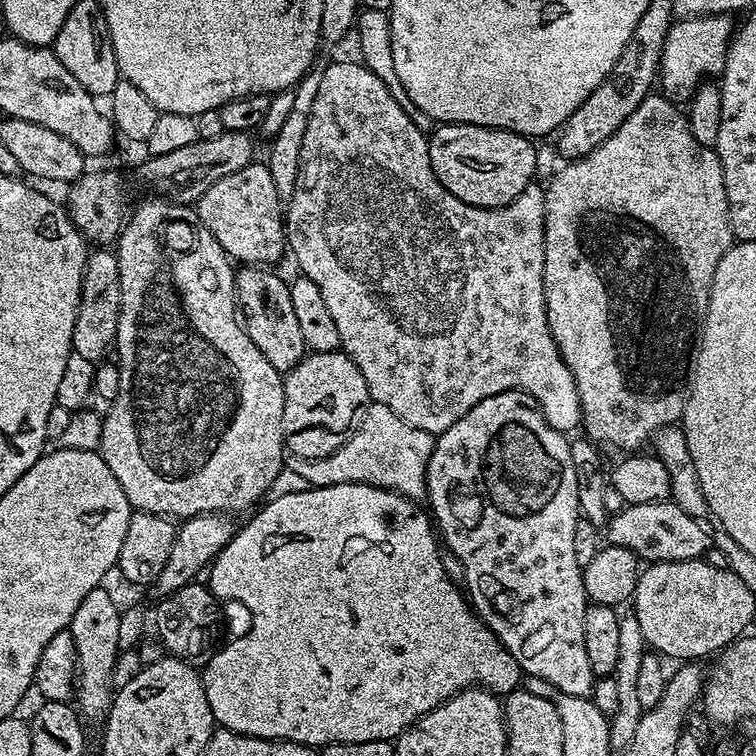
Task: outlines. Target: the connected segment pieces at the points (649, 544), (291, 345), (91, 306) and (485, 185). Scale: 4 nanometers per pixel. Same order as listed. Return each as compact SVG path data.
M671 499L630 504L619 509L607 521L606 540L609 545L617 544L630 550L644 562L661 564L679 560L698 560L710 547L709 529L704 529L698 521L696 516L686 514L686 510L672 503Z
M244 266L236 272L236 303L238 315L250 342L262 350L262 355L274 370L286 374L306 354L302 333L298 327L298 318L294 314L294 305L290 303L290 284L268 266Z
M100 246L89 251L82 278L78 318L74 318L74 334L72 335L72 351L82 354L82 358L93 362L105 359L107 352L113 351L116 342L116 331L120 321L122 306L122 286L120 271L115 251Z
M437 123L433 128L436 129L428 136L430 166L438 182L454 198L462 198L462 202L479 208L501 208L514 202L533 183L537 145L529 137L473 124Z

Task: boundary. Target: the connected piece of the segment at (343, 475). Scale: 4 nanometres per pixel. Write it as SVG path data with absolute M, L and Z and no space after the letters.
M372 402L369 403L362 422L358 422L358 430L354 430L354 434L345 444L338 446L338 450L334 450L334 454L313 460L292 456L290 468L292 464L293 474L301 480L299 483L310 488L338 486L339 484L365 484L366 486L385 488L391 492L402 494L407 500L420 502L425 499L428 491L428 463L433 443L433 433L418 430L414 426L402 422L402 418L398 418L398 414L394 414L394 410Z

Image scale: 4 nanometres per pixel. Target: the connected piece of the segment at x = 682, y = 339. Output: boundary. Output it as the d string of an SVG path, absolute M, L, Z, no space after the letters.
M649 94L648 97L640 103L638 110L634 110L634 114L630 114L630 118L626 118L626 122L622 122L622 126L618 126L618 130L614 130L614 134L610 134L610 138L606 138L606 142L602 142L602 146L598 146L590 154L586 154L585 156L569 159L567 163L561 167L560 171L557 172L551 180L547 181L546 187L544 188L544 297L546 298L548 329L552 332L554 342L560 351L560 357L566 362L570 374L574 374L574 382L576 383L578 398L580 399L582 428L586 433L587 439L600 446L609 444L612 448L621 448L621 453L624 454L632 454L637 450L643 449L640 447L642 447L647 440L649 443L649 441L655 437L658 429L666 427L667 424L676 424L677 421L683 417L686 377L690 371L690 353L693 351L694 341L701 331L704 314L708 311L708 299L710 298L710 290L712 289L714 270L718 270L718 262L722 262L722 254L726 254L726 250L732 247L734 243L732 223L730 222L730 206L726 198L726 182L722 174L722 162L718 158L715 147L698 142L698 138L694 138L694 134L688 125L687 115L685 115L681 109L679 112L676 108L679 107L677 107L673 101L669 100L667 96L663 94Z

